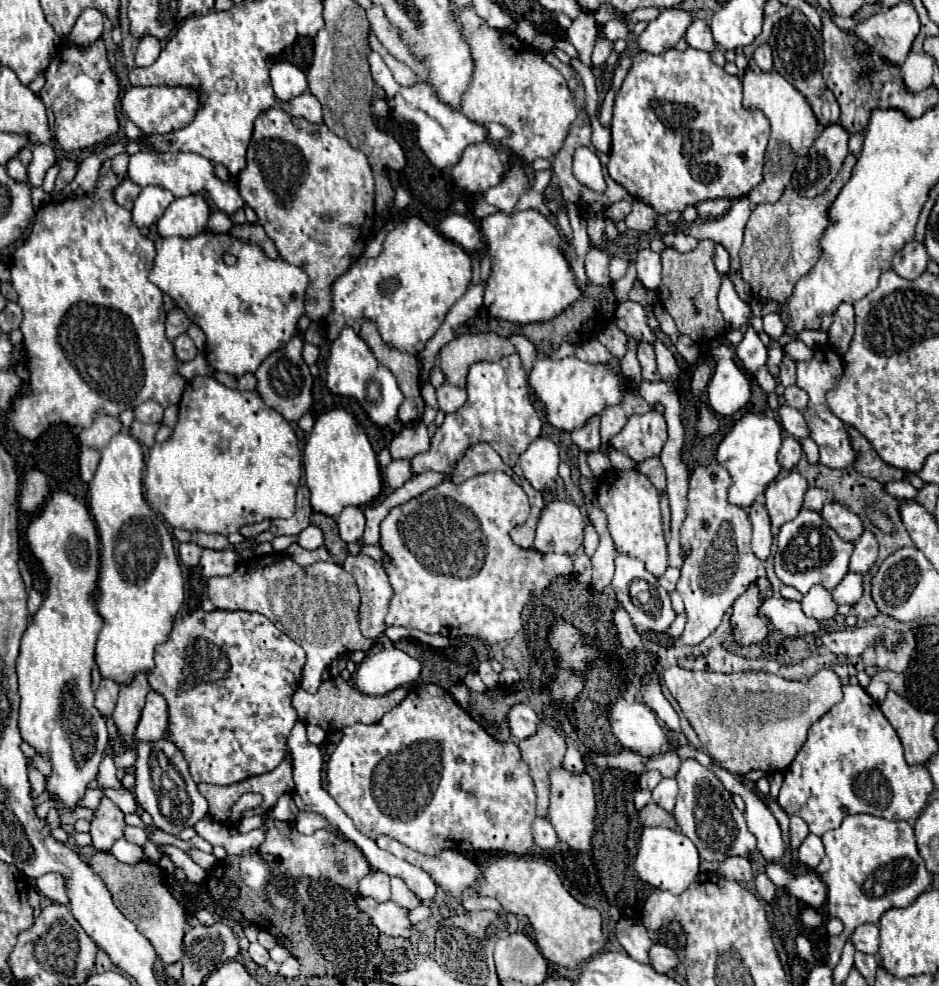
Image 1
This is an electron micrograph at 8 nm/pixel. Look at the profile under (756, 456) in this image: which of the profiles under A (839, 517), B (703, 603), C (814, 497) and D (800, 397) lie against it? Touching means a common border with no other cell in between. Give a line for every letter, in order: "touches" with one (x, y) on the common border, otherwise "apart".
A: apart
B: touches (730, 485)
C: apart
D: apart

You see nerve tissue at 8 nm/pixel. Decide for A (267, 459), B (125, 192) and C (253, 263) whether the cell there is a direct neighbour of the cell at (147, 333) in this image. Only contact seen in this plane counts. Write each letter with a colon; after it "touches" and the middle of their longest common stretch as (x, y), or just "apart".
A: touches (183, 392)
B: touches (115, 198)
C: touches (151, 266)

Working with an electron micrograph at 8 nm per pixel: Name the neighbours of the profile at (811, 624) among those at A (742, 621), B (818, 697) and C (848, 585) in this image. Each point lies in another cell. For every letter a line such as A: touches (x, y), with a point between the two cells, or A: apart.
A: touches (763, 615)
B: apart
C: apart

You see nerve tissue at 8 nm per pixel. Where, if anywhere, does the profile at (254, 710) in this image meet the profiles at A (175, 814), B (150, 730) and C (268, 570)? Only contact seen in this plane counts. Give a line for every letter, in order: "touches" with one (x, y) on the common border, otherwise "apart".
A: touches (184, 759)
B: touches (166, 709)
C: touches (278, 630)

